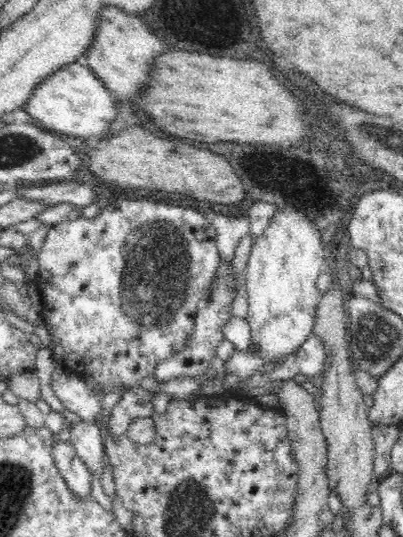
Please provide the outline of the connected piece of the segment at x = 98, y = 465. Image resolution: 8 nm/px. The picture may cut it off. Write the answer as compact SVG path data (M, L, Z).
M79 421L71 425L71 440L77 455L87 466L91 475L101 477L106 451L100 428L95 422Z

